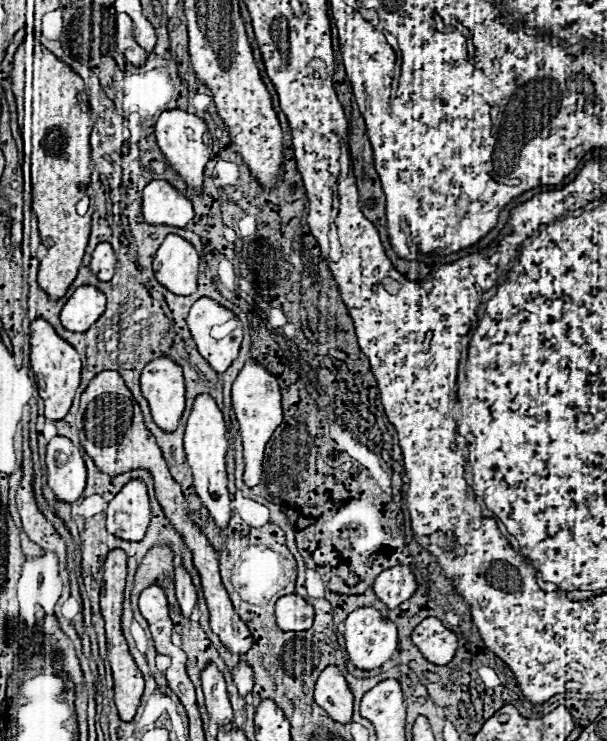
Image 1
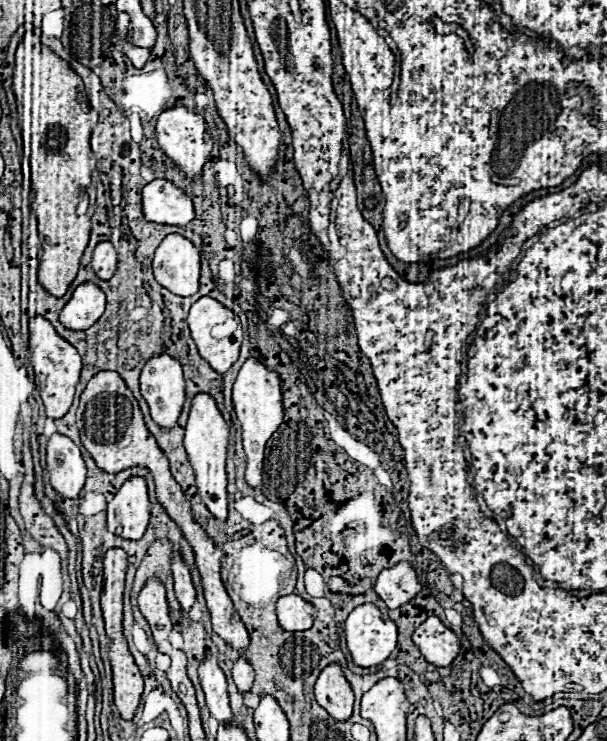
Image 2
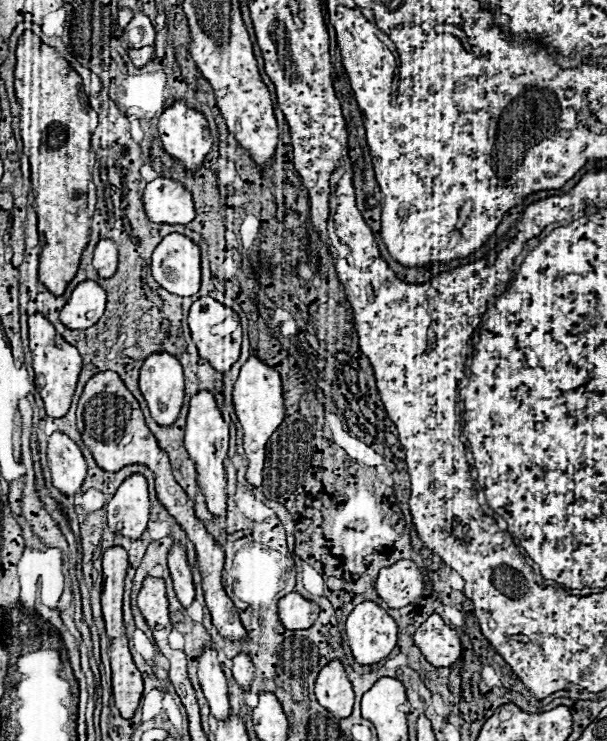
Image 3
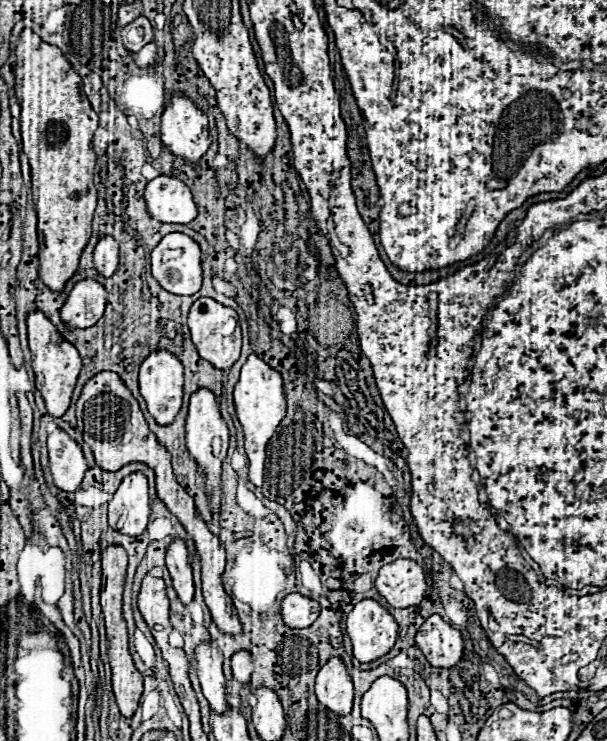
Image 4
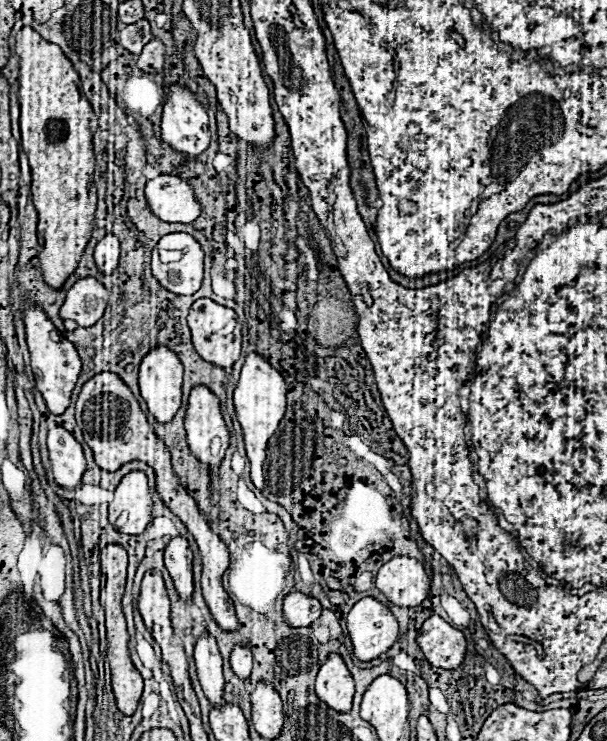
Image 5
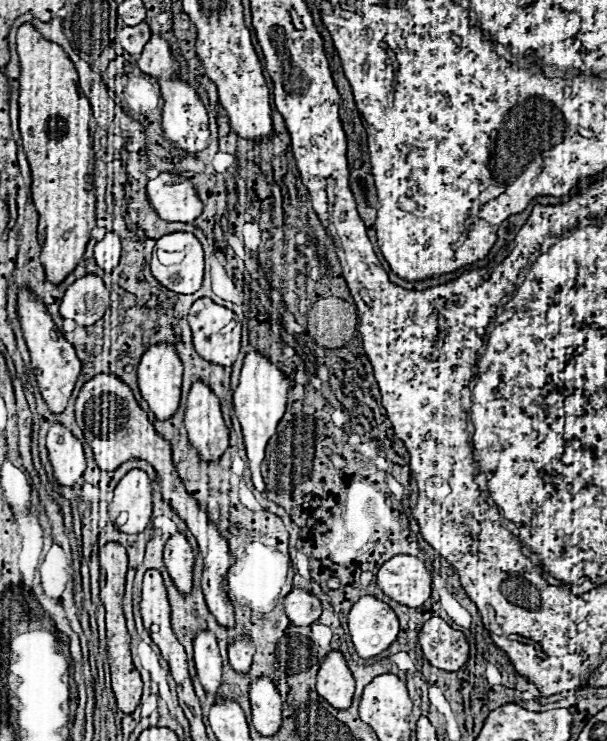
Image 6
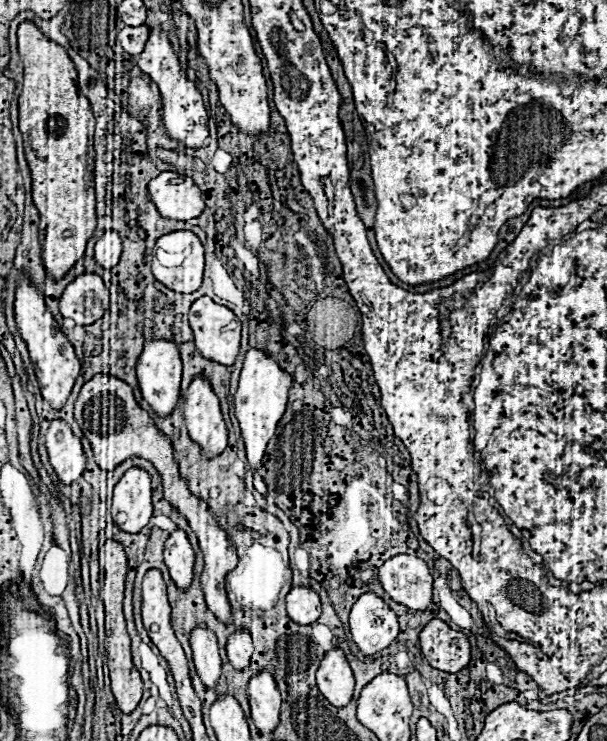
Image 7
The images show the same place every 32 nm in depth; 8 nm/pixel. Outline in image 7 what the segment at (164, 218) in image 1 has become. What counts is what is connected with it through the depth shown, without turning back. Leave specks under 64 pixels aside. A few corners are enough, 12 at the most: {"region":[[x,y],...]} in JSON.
{"region":[[160,172],[148,192],[170,220],[204,210],[202,190],[178,172]]}

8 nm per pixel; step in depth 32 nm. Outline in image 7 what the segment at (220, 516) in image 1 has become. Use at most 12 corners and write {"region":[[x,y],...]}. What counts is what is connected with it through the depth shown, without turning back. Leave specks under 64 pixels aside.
{"region":[[204,376],[184,394],[186,428],[206,456],[218,456],[228,430]]}

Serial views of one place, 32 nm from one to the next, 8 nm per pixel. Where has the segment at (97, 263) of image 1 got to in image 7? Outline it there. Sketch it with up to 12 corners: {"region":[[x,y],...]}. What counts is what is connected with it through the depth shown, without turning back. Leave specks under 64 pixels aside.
{"region":[[106,230],[96,242],[94,258],[114,268],[122,252],[118,232]]}

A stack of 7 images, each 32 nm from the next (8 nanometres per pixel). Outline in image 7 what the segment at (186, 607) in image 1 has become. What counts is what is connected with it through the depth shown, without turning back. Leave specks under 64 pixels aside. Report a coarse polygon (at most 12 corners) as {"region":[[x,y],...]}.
{"region":[[174,528],[164,544],[164,562],[178,588],[192,582],[194,548]]}

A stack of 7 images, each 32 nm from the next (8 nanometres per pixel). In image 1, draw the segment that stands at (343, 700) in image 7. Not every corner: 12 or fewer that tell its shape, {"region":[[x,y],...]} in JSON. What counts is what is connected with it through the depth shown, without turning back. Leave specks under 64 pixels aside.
{"region":[[338,666],[316,680],[314,698],[342,724],[350,722],[354,696]]}

